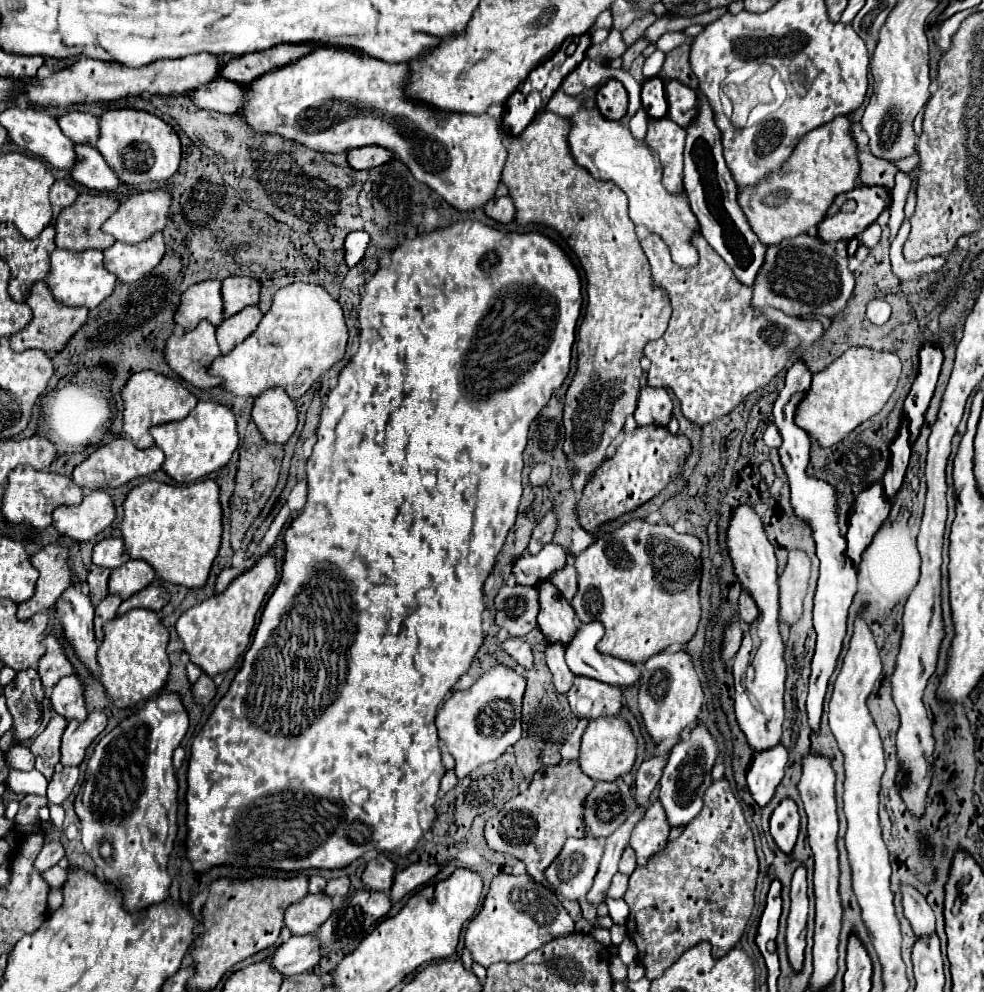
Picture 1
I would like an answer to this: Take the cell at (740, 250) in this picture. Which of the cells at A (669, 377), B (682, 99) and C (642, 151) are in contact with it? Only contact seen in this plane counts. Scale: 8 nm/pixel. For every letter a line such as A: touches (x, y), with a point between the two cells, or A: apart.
A: touches (723, 260)
B: touches (696, 113)
C: touches (691, 210)

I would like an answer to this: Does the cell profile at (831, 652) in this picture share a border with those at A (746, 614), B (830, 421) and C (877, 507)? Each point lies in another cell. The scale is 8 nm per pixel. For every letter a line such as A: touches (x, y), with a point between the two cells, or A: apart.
A: apart
B: touches (798, 404)
C: touches (846, 552)

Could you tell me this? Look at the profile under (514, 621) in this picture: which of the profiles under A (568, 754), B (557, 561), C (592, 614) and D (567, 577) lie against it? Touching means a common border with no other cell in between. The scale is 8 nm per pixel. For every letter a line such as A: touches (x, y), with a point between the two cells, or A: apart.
A: apart
B: touches (527, 585)
C: apart
D: apart

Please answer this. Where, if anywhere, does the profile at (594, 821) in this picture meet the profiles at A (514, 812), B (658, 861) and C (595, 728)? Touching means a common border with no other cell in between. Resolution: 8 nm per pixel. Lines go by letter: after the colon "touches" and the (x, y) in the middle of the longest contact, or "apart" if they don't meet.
A: touches (583, 810)
B: apart
C: touches (609, 781)

